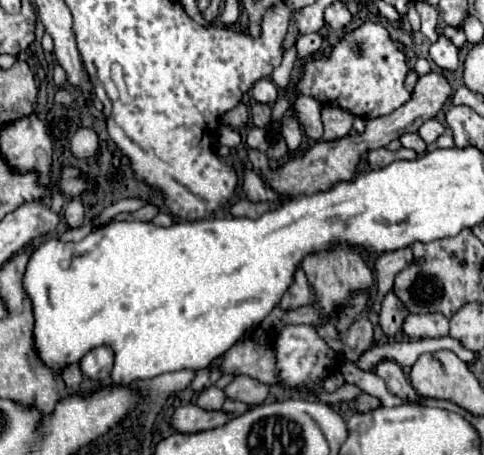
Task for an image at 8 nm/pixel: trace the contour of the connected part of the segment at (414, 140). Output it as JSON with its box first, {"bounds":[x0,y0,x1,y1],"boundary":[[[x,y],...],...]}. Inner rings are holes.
{"bounds":[399,134,427,154],"boundary":[[[405,134],[405,136],[401,136],[399,140],[401,140],[401,144],[403,144],[405,148],[413,148],[417,154],[423,154],[423,152],[427,150],[427,144],[421,140],[419,134]]]}

